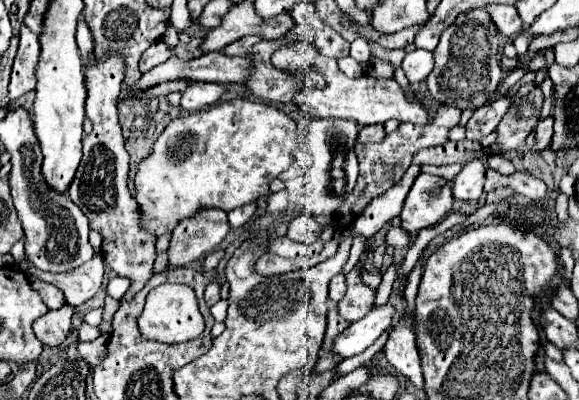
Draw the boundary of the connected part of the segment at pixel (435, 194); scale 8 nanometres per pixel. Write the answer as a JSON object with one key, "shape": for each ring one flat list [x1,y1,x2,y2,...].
{"shape":[[420,174,414,180,400,212,402,228,416,234,422,228,438,224,450,214,452,202,452,188,446,178]]}

